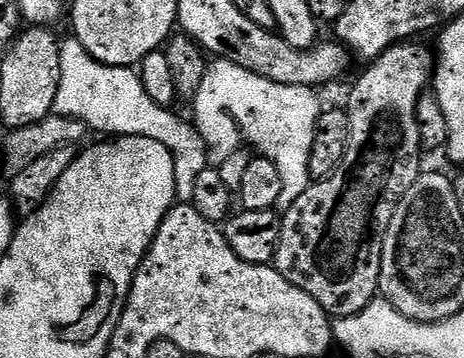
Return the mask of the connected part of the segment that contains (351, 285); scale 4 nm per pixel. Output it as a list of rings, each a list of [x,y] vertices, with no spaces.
[[[405,40],[392,46],[385,54],[375,58],[371,65],[365,69],[369,70],[353,84],[352,95],[349,96],[348,103],[346,103],[348,119],[350,120],[350,136],[348,137],[348,151],[342,160],[342,164],[328,178],[313,181],[312,185],[306,188],[306,192],[302,192],[302,196],[298,196],[298,200],[294,200],[294,204],[287,207],[282,214],[280,243],[274,259],[275,268],[282,276],[286,276],[286,280],[290,280],[290,284],[302,288],[302,292],[306,292],[310,296],[314,296],[314,300],[318,300],[320,307],[329,316],[345,318],[351,314],[357,314],[362,312],[362,308],[370,305],[373,298],[377,297],[380,289],[382,248],[386,240],[386,232],[390,228],[390,220],[394,220],[394,212],[399,208],[401,200],[406,196],[406,192],[410,192],[410,188],[418,181],[422,173],[422,167],[420,167],[420,154],[422,155],[420,125],[418,124],[416,109],[418,108],[418,100],[429,89],[434,78],[434,54],[433,51],[431,54],[426,47],[419,46],[418,43],[419,41],[416,40]]]

